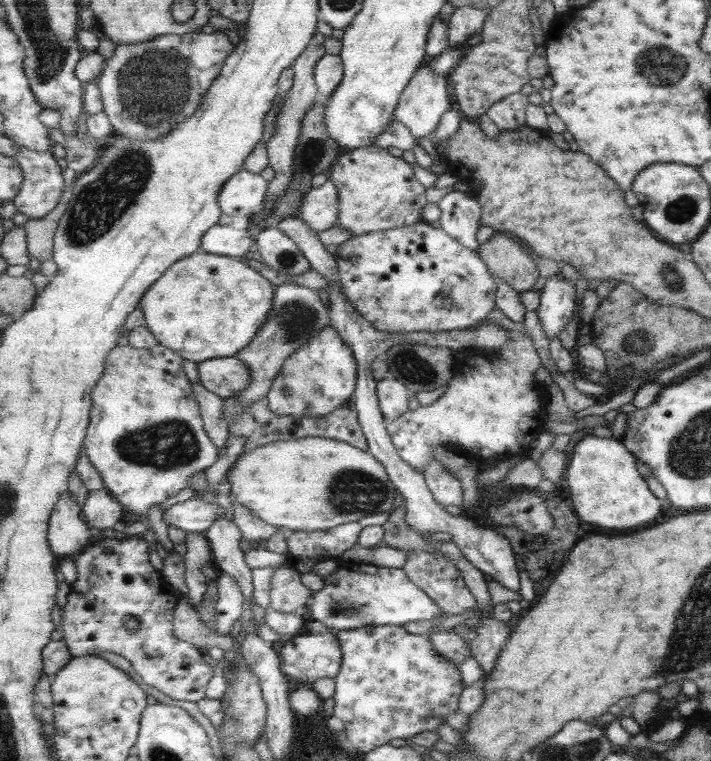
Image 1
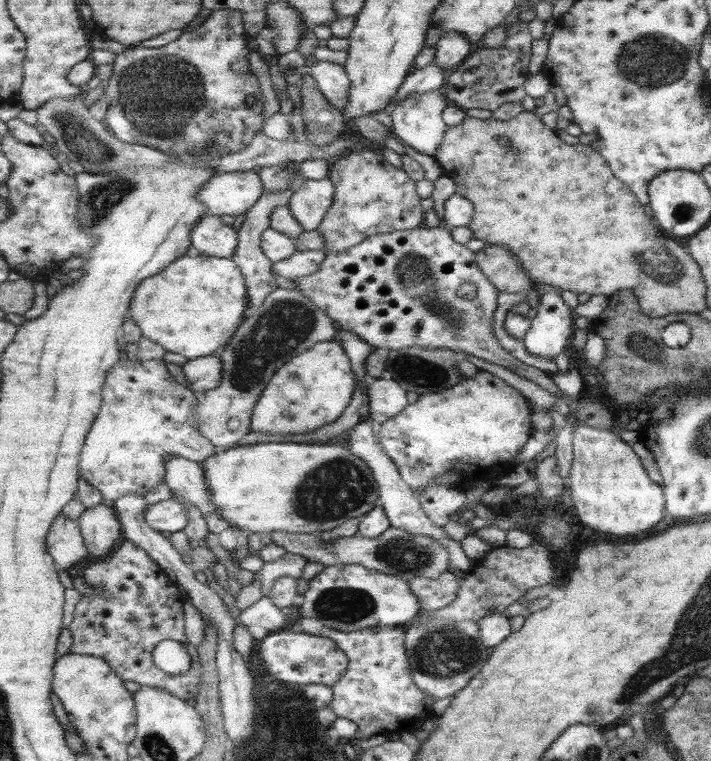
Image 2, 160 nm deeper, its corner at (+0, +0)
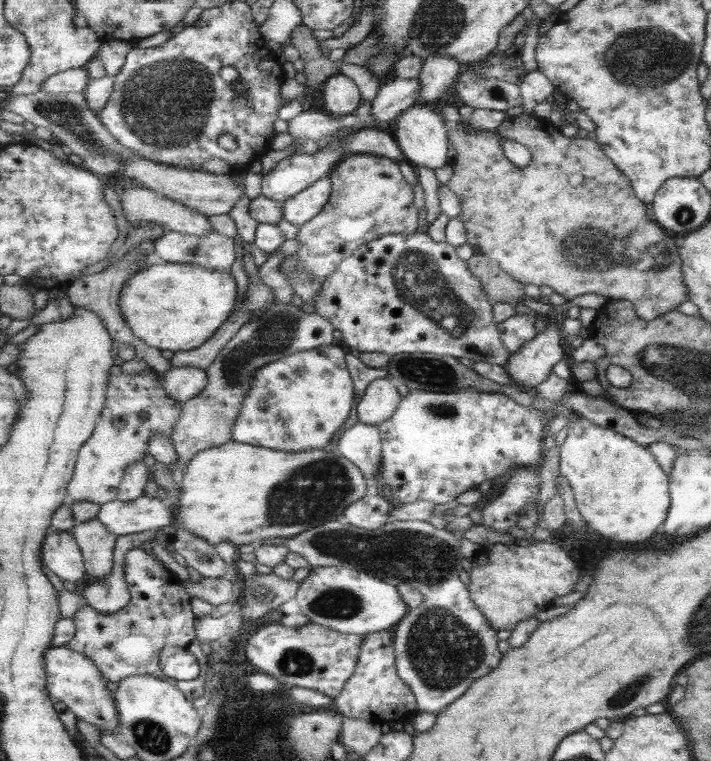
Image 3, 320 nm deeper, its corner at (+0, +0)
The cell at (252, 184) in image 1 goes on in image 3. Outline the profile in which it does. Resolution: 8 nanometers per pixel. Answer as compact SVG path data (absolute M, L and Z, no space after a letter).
M135 155L127 159L125 166L123 166L123 175L120 177L135 180L157 192L160 196L189 206L207 216L228 214L233 210L233 206L237 204L241 196L245 195L244 182L237 184L233 181L236 174L217 175L204 171L192 171L187 168L161 166L151 159L144 159Z

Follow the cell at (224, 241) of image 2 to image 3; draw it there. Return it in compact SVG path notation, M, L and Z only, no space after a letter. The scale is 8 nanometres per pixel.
M129 185L129 188L121 194L120 203L122 212L125 213L124 218L131 222L131 225L139 225L139 222L152 222L163 226L168 231L175 231L189 236L201 236L201 238L215 232L207 215L200 214L189 206L160 196L148 187L143 188L143 185Z

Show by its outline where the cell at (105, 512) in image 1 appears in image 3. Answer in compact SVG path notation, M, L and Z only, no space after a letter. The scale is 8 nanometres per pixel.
M95 517L89 522L79 522L74 537L84 554L85 568L96 582L109 576L114 569L114 554L119 537Z

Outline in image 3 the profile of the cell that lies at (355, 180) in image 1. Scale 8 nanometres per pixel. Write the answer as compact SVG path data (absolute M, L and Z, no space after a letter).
M351 154L333 168L330 175L333 184L333 192L327 206L315 218L301 226L296 238L301 243L301 248L292 255L288 255L282 260L284 266L294 266L296 260L302 260L308 272L312 272L319 282L325 282L336 272L339 264L346 258L353 256L353 253L362 245L373 240L385 237L389 234L414 234L419 227L419 210L415 208L413 202L413 188L403 178L399 163L392 158L374 154Z

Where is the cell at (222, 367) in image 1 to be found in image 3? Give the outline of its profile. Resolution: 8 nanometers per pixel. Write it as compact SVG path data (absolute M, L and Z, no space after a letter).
M177 366L162 374L162 383L167 394L179 402L196 397L208 383L207 369L196 366Z

